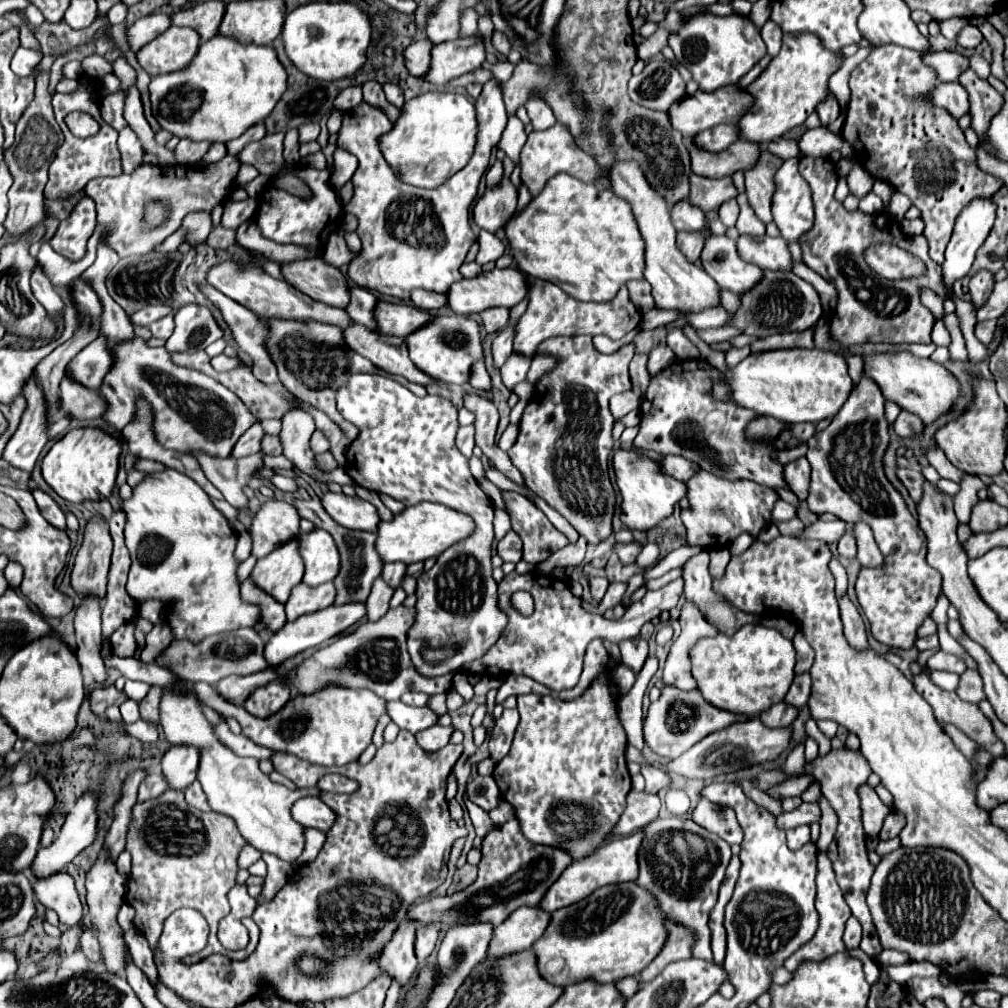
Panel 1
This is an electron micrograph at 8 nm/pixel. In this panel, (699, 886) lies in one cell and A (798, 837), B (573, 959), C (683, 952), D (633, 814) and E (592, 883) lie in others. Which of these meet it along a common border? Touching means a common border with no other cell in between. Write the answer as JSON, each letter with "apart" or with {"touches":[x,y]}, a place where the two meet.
{"A":"apart","B":{"touches":[656,898]},"C":{"touches":[690,930]},"D":{"touches":[648,823]},"E":{"touches":[638,853]}}

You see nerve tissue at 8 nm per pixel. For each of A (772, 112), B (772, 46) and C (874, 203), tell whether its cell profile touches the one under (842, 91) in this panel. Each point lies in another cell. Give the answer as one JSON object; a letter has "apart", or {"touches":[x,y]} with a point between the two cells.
{"A":{"touches":[831,75]},"B":"apart","C":"apart"}

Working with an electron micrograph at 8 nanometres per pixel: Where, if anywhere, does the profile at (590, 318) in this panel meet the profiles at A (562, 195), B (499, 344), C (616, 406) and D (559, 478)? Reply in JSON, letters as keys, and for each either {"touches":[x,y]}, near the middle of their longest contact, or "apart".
{"A":{"touches":[577,298]},"B":{"touches":[512,340]},"C":"apart","D":{"touches":[562,336]}}

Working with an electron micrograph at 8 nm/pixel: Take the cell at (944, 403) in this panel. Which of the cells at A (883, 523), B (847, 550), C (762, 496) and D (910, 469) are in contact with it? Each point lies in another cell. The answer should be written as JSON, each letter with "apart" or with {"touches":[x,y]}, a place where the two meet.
{"A":{"touches":[876,385]},"B":"apart","C":"apart","D":"apart"}

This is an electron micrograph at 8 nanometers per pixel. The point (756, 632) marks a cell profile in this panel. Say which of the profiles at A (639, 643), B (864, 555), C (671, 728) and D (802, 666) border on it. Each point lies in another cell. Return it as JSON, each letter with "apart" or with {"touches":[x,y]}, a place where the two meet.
{"A":"apart","B":"apart","C":{"touches":[717,706]},"D":{"touches":[795,656]}}

